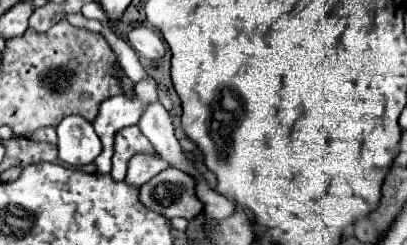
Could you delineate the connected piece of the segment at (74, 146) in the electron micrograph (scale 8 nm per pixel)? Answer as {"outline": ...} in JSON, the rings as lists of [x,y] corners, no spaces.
{"outline":[[[66,117],[58,125],[58,157],[60,161],[80,167],[94,163],[102,151],[100,137],[84,117]]]}

